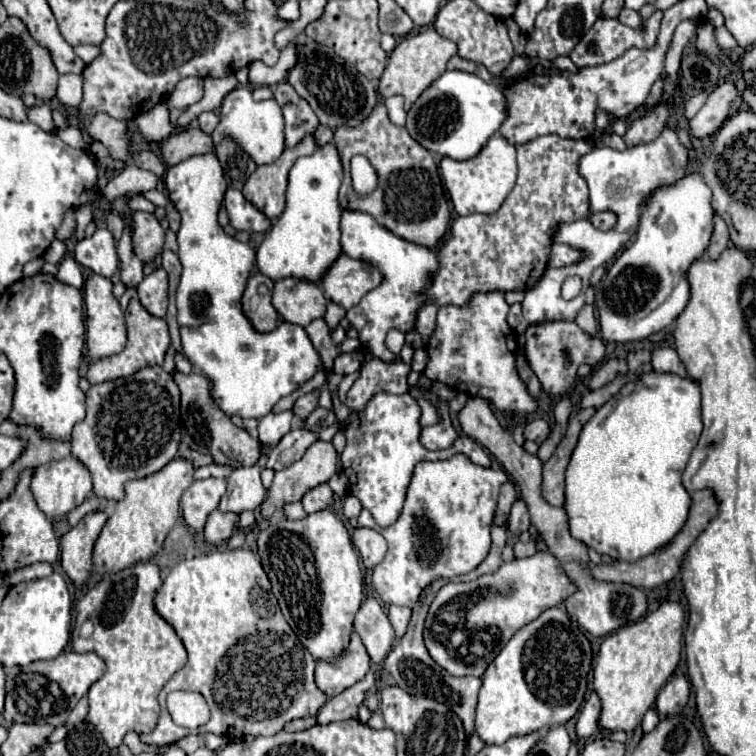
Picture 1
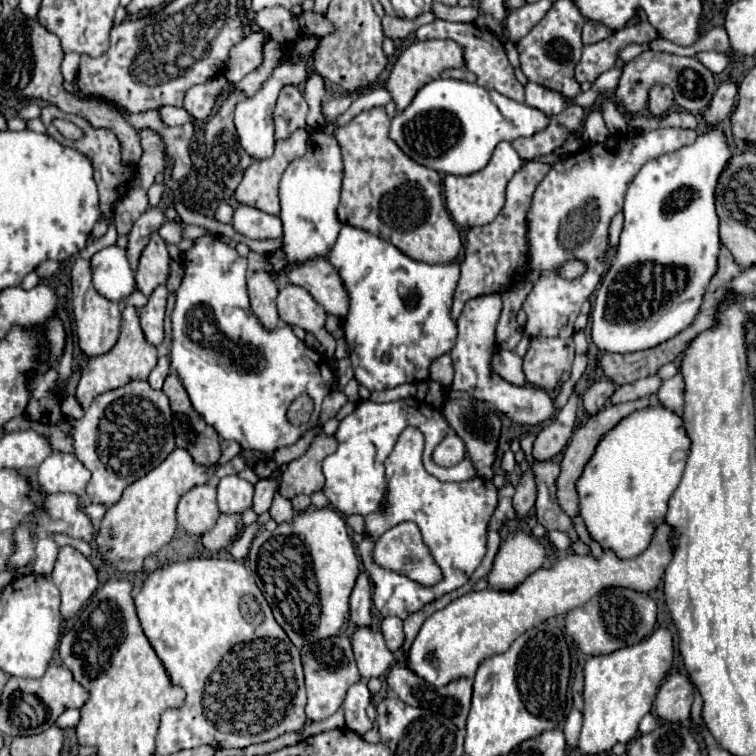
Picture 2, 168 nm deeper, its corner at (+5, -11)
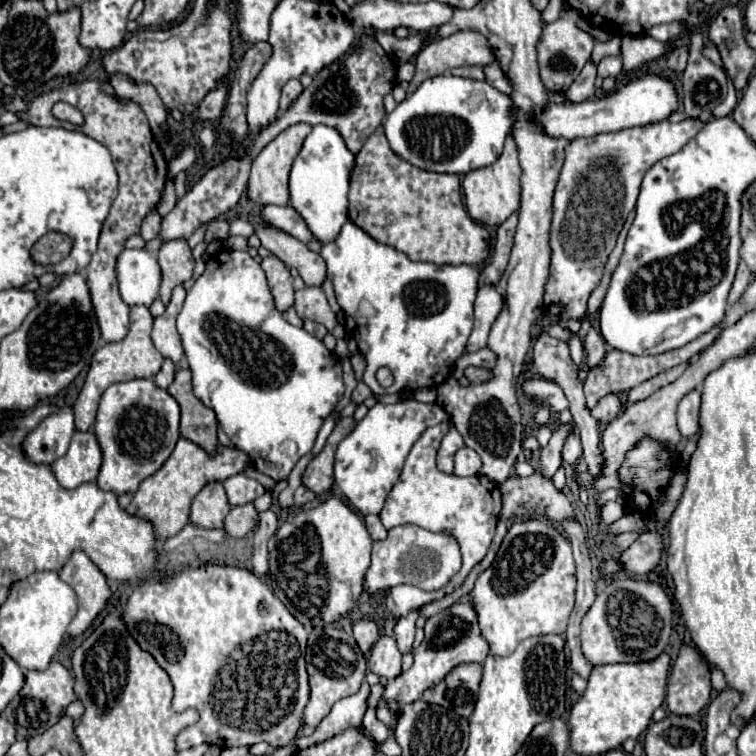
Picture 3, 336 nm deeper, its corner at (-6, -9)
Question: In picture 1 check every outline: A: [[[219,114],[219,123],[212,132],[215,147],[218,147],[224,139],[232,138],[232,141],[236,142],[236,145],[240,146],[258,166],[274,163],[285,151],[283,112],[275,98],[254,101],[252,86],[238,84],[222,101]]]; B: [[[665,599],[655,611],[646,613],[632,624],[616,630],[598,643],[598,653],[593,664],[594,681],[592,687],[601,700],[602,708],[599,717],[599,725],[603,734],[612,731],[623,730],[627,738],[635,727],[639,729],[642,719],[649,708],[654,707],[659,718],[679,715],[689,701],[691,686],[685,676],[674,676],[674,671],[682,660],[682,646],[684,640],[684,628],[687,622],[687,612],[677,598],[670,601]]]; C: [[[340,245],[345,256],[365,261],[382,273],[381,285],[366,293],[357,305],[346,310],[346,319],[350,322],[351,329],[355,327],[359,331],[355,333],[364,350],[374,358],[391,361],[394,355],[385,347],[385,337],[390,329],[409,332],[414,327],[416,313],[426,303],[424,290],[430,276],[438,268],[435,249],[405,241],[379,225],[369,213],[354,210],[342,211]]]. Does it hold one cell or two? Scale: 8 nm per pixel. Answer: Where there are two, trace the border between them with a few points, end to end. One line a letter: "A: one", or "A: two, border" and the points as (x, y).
A: one
B: two, border (673, 676), (657, 692), (653, 706)
C: one

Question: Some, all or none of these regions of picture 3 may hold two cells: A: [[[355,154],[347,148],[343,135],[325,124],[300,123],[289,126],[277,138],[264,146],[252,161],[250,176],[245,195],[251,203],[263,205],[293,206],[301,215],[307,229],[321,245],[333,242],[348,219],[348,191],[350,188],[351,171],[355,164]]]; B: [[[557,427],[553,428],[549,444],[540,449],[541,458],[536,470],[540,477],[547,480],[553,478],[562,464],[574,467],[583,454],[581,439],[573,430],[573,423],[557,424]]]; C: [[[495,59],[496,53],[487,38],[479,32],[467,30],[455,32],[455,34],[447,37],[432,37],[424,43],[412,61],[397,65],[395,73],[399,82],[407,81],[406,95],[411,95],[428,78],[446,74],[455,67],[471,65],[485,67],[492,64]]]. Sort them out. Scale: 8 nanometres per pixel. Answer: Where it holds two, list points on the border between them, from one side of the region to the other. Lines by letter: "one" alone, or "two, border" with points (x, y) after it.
A: two, border (313, 126), (304, 138), (289, 170), (287, 183), (290, 204)
B: two, border (572, 429), (566, 435), (562, 444), (561, 461), (563, 463)
C: two, border (413, 60), (414, 72), (407, 82)

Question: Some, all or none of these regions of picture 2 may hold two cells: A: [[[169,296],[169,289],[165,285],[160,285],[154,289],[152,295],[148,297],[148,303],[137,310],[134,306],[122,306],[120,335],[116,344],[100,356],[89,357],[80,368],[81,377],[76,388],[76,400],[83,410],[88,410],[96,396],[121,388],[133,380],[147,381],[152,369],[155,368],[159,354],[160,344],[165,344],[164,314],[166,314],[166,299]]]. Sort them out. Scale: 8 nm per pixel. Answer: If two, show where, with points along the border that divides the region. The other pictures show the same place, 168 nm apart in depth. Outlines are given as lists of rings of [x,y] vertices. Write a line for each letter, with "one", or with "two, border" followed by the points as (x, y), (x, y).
A: two, border (139, 310), (138, 320), (143, 335), (158, 348)

